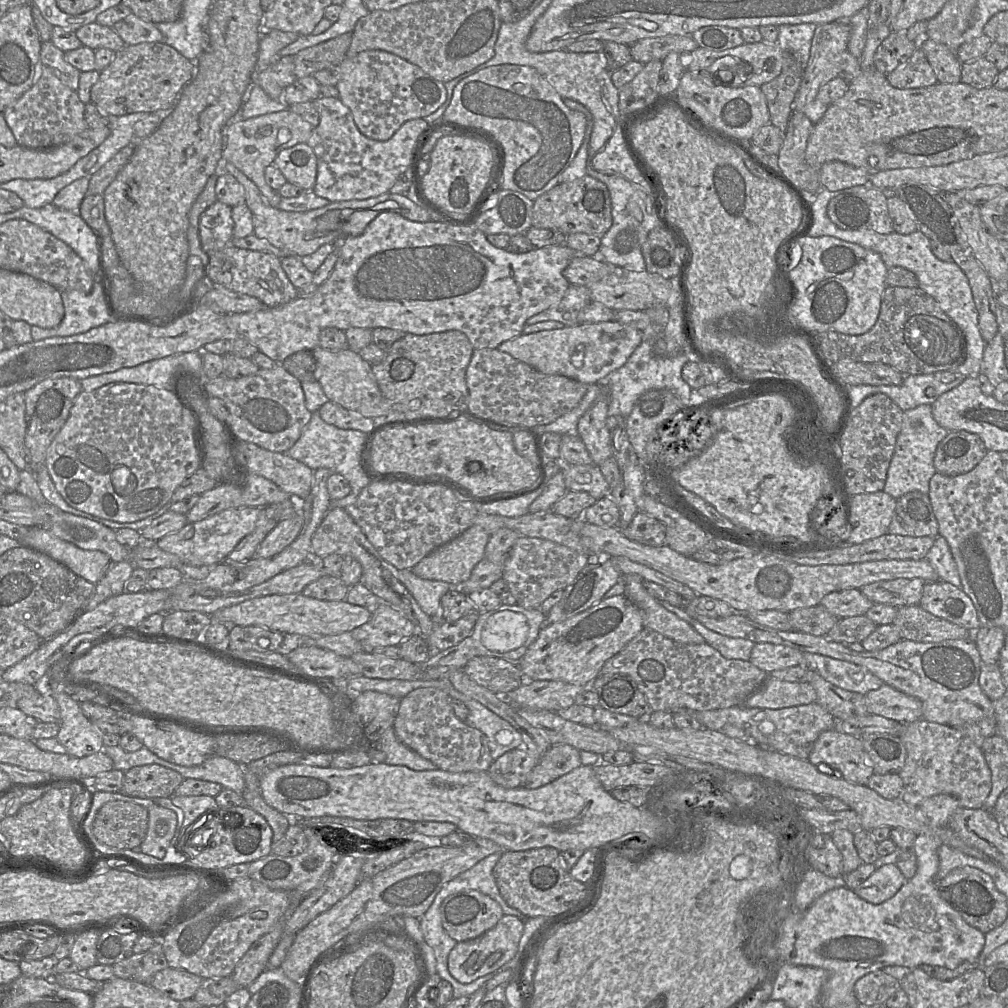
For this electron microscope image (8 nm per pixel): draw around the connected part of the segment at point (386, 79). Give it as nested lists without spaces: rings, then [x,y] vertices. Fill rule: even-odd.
[[[369,50],[359,53],[353,58],[345,58],[338,67],[340,79],[336,85],[339,99],[352,112],[354,122],[359,131],[367,138],[386,141],[407,121],[429,116],[446,100],[447,90],[444,83],[430,77],[418,66],[381,50]]]

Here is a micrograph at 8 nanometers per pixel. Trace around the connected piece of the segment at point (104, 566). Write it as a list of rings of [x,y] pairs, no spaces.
[[[41,526],[28,527],[22,546],[48,555],[95,585],[103,578],[111,563],[107,554],[97,550],[83,550]]]

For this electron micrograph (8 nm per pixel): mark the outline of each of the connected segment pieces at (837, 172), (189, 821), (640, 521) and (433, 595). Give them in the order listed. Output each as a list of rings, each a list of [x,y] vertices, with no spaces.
[[[840,161],[824,163],[819,170],[822,188],[836,192],[854,186],[869,185],[870,174],[862,168],[853,167]]]
[[[173,793],[170,798],[172,803],[180,808],[184,814],[179,837],[179,848],[182,851],[182,846],[191,845],[193,839],[192,824],[205,814],[216,813],[219,806],[214,797],[207,795],[178,796]]]
[[[638,511],[630,525],[621,531],[627,538],[645,545],[661,546],[665,543],[665,525],[643,511]]]
[[[411,569],[399,570],[399,579],[430,617],[437,614],[441,598],[452,588],[444,581],[419,578]]]

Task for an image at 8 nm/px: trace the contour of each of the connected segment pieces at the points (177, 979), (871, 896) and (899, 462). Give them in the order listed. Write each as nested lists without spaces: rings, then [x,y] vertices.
[[[167,967],[157,972],[149,985],[174,1000],[192,999],[203,978],[184,969]]]
[[[886,864],[875,869],[854,891],[861,899],[877,905],[893,897],[905,881],[895,864]]]
[[[929,404],[904,411],[883,491],[895,499],[912,491],[928,494],[930,479],[936,473],[934,467],[936,448],[949,432],[934,420]]]

